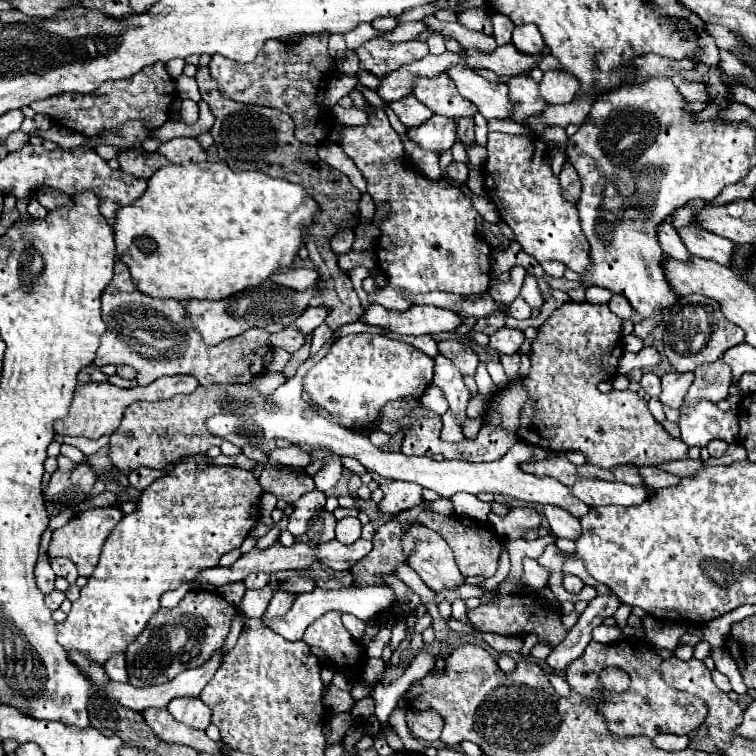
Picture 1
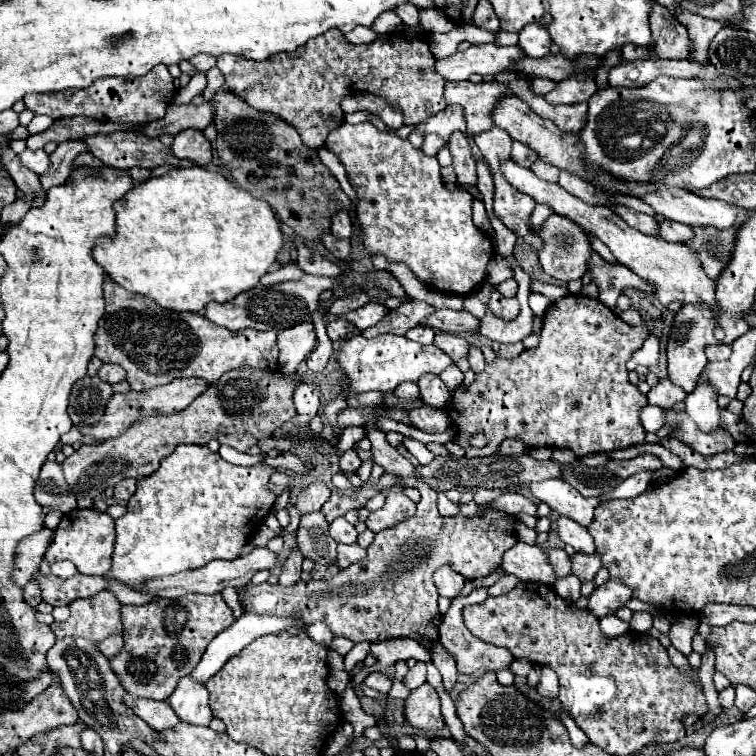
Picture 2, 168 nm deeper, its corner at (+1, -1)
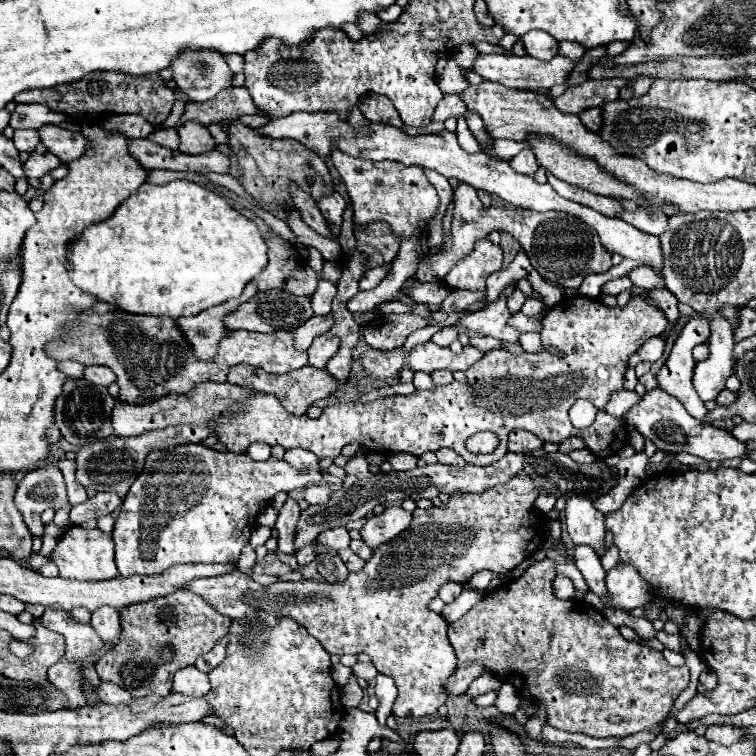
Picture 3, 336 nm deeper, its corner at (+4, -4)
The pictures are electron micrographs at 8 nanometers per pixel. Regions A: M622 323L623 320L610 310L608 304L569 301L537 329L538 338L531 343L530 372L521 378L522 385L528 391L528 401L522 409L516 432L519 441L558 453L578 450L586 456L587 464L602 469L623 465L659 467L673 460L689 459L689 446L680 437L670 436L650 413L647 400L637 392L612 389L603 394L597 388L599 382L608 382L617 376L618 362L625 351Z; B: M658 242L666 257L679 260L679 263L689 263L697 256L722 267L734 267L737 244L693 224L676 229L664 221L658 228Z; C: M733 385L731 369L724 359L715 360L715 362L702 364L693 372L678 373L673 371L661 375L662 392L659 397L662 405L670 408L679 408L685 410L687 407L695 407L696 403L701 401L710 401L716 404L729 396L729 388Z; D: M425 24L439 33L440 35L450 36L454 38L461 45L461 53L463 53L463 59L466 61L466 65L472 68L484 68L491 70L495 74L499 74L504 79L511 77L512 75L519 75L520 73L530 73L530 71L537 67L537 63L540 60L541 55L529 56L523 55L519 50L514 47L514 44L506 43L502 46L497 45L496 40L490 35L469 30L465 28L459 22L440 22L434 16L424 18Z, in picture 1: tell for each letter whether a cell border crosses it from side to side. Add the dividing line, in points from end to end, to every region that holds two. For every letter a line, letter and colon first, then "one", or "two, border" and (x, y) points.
A: one
B: two, border (677, 229), (677, 233), (693, 255)
C: two, border (693, 372), (693, 381), (682, 398), (679, 407)
D: two, border (497, 45), (487, 53), (473, 47), (461, 49)

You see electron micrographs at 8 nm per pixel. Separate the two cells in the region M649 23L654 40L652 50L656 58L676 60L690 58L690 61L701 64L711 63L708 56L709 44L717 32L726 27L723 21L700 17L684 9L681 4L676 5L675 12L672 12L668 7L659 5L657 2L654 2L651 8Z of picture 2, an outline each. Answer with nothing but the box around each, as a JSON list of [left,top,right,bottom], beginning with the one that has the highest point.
[[649,2,690,59],[675,4,724,64]]

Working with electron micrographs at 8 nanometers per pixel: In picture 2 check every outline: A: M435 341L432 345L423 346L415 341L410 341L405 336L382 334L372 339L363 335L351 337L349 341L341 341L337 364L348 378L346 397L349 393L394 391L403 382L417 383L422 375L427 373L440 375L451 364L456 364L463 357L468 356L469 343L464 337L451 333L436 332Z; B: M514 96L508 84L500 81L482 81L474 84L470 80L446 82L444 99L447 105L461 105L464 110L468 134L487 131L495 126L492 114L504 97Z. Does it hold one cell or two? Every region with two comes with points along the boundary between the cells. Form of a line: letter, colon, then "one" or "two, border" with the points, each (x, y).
A: two, border (434, 344), (445, 353), (453, 363)
B: one

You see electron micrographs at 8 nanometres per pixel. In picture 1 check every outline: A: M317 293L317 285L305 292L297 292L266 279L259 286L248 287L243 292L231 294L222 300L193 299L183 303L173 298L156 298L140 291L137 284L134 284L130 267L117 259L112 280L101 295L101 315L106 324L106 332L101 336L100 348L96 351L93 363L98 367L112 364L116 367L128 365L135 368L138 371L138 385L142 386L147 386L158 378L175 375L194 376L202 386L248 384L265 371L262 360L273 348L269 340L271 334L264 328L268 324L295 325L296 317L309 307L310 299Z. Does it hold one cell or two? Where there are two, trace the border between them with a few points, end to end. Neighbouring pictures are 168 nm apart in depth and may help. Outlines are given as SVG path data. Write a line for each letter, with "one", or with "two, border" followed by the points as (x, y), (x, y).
A: two, border (185, 303), (186, 317), (208, 345), (239, 335), (250, 327), (263, 329)

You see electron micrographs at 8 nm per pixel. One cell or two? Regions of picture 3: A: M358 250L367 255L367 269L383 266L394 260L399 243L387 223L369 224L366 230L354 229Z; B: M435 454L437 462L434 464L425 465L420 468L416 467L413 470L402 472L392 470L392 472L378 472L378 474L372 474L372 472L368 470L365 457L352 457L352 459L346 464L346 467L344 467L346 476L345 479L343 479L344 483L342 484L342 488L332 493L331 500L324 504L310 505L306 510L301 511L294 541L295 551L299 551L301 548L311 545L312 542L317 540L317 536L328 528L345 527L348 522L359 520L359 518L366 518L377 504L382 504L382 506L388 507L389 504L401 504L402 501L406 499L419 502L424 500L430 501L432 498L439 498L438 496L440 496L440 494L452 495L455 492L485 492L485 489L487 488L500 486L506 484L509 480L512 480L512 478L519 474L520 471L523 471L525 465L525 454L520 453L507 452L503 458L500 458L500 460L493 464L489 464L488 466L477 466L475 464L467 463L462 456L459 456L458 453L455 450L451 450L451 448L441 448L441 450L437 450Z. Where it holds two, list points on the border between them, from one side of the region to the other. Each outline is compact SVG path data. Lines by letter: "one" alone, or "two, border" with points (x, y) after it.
A: one
B: two, border (437, 462), (440, 461), (457, 467), (461, 467), (466, 462)

